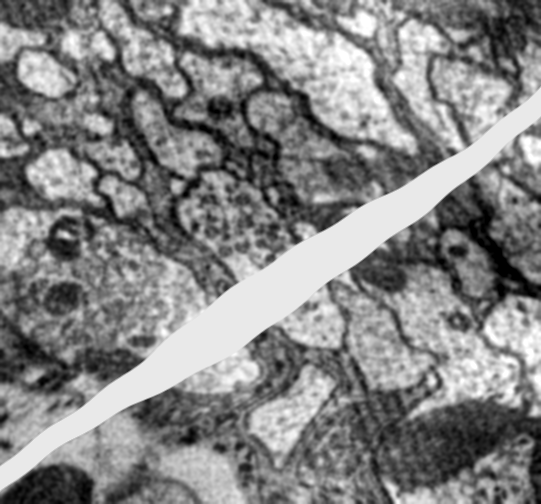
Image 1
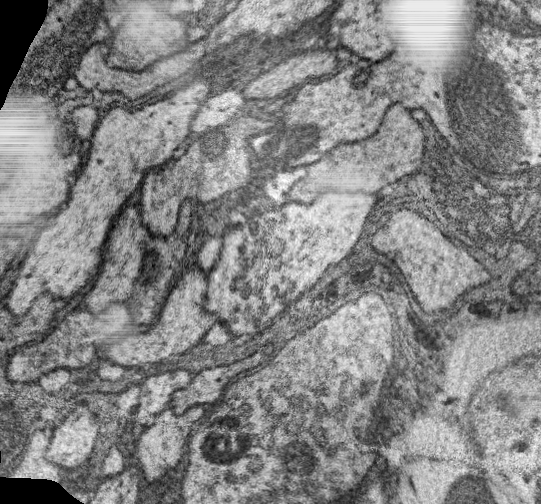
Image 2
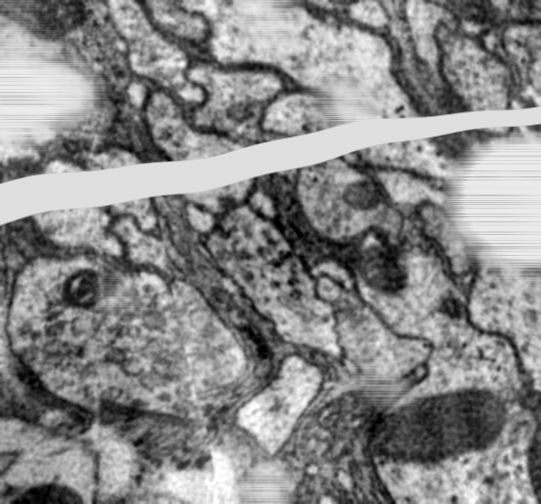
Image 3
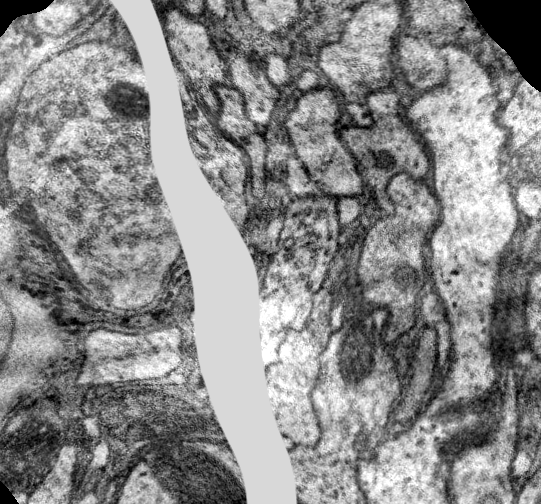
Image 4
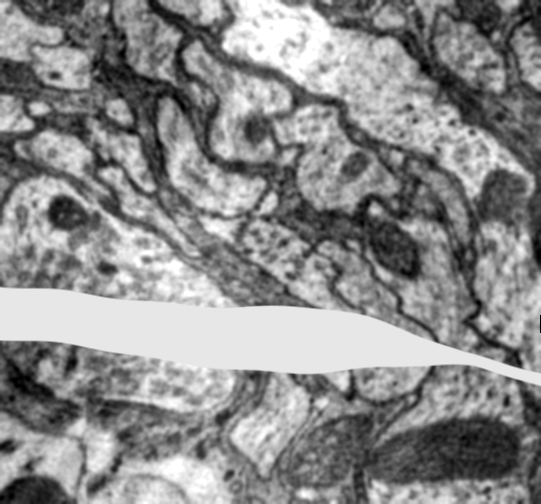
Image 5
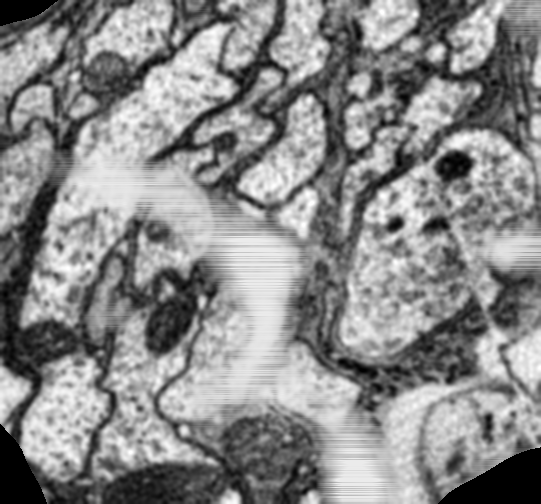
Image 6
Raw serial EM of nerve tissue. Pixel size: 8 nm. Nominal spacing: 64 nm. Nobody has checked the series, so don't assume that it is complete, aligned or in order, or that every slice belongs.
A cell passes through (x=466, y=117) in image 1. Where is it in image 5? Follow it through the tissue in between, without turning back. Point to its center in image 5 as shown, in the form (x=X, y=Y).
(x=458, y=45)

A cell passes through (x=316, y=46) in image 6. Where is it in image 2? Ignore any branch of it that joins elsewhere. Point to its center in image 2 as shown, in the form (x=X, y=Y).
(x=75, y=341)

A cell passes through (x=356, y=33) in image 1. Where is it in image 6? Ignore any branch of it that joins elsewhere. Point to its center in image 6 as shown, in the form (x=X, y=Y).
(x=85, y=106)

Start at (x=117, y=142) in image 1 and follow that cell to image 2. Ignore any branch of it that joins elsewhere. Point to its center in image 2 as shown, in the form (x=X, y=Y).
(x=155, y=396)

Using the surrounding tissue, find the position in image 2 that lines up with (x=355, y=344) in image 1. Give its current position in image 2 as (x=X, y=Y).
(x=365, y=184)

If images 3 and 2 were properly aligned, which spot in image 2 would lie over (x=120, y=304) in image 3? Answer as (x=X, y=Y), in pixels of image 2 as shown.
(x=251, y=415)

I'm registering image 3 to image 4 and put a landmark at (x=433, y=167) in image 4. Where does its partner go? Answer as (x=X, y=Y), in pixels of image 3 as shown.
(x=286, y=78)

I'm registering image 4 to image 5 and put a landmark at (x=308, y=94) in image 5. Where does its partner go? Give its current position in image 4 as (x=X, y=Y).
(x=433, y=190)

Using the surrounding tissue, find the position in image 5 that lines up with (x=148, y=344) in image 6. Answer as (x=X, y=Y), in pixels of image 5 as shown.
(x=423, y=268)

